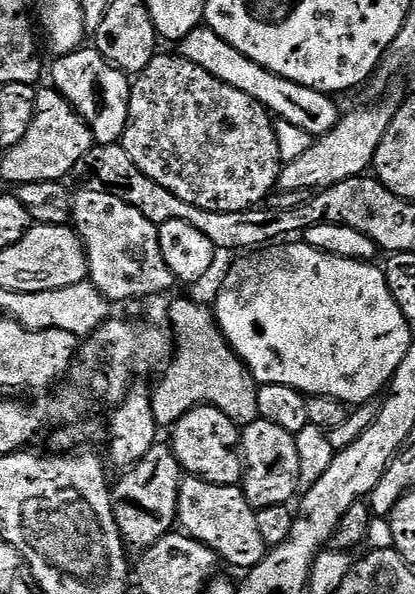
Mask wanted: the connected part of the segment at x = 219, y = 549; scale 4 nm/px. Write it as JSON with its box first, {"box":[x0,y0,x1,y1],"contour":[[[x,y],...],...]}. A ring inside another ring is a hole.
{"box":[177,476,267,572],"contour":[[[196,476],[186,477],[177,512],[179,526],[184,533],[199,540],[204,546],[210,546],[217,553],[218,559],[225,561],[226,558],[231,565],[248,572],[265,559],[267,545],[261,522],[253,511],[254,503],[241,489],[240,485],[220,486]]]}

